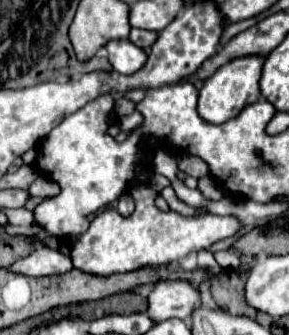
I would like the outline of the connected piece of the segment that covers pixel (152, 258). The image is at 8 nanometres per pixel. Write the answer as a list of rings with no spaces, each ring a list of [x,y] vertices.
[[[139,184],[137,206],[133,214],[121,216],[115,208],[107,208],[97,214],[89,230],[79,236],[69,254],[73,266],[97,276],[109,276],[117,272],[137,270],[141,266],[171,264],[179,258],[185,258],[189,252],[211,248],[215,242],[237,234],[243,226],[235,216],[217,216],[209,212],[199,216],[181,216],[173,210],[163,212],[155,206],[153,200],[153,188]]]

